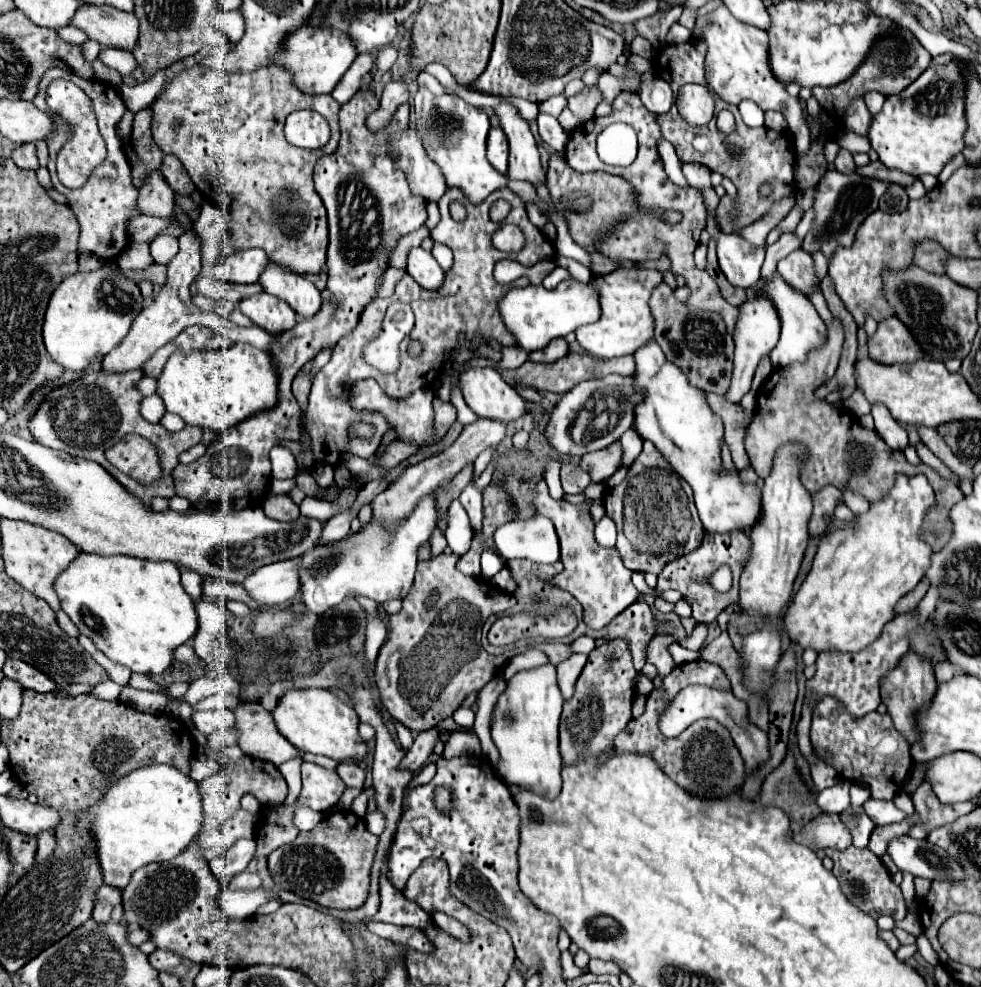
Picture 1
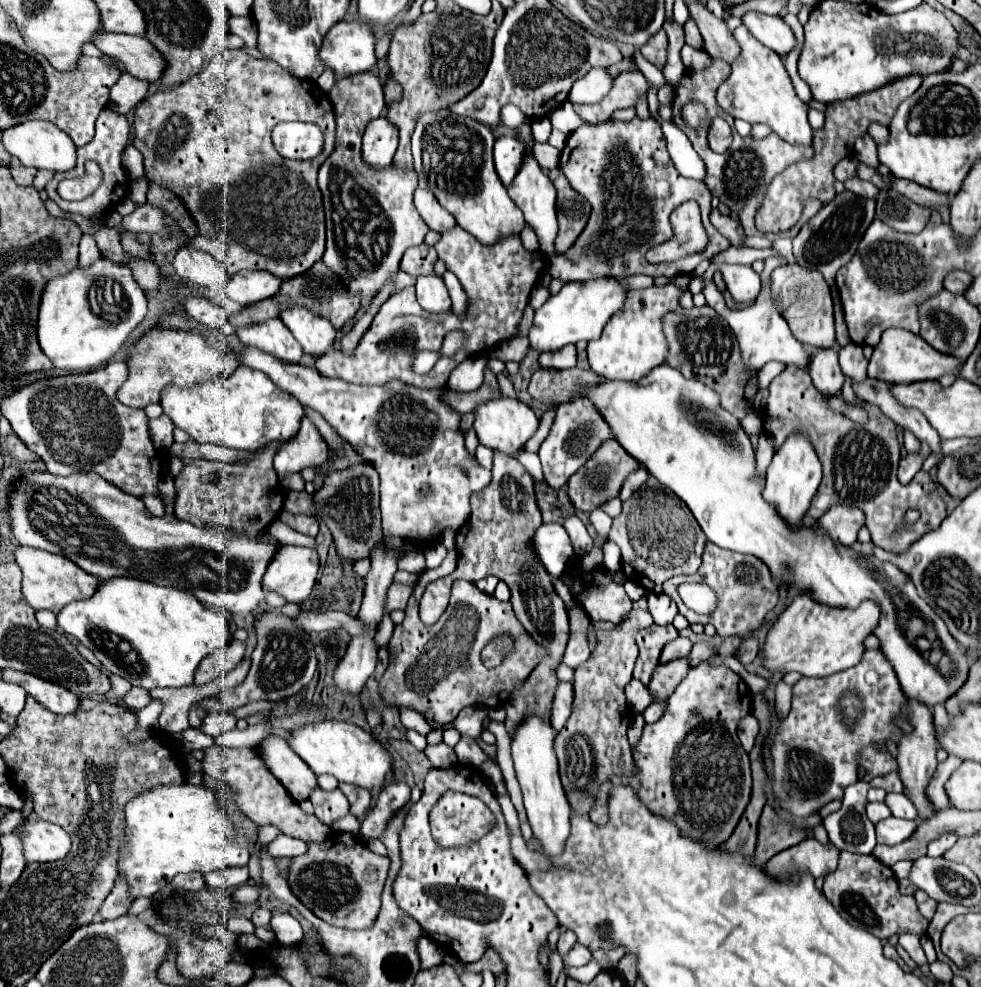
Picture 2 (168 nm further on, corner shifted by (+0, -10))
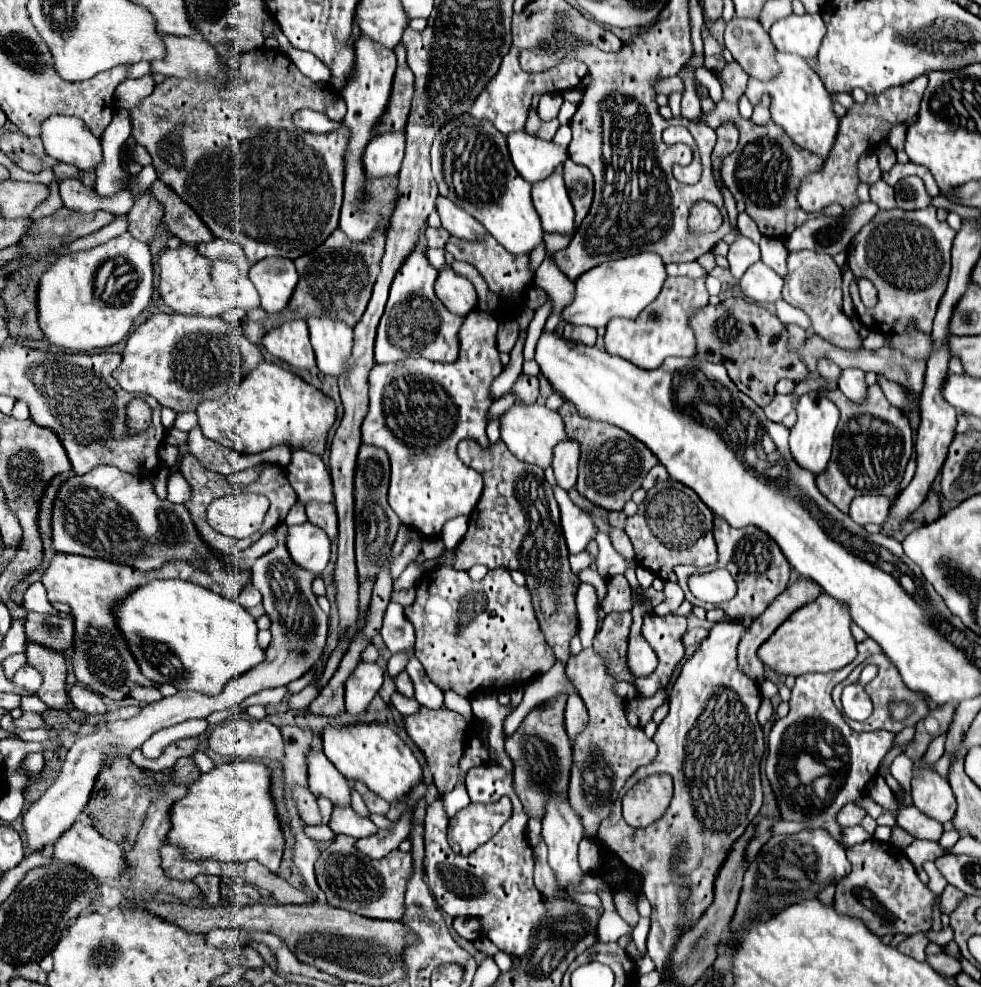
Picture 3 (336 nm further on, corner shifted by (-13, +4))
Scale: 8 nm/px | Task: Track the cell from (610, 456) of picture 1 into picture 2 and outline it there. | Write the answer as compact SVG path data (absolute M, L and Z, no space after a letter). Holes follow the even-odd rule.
M608 440L606 444L602 444L602 448L598 452L594 452L594 456L588 460L588 464L584 464L584 468L580 468L580 472L576 472L568 480L568 496L574 504L574 508L578 508L582 512L590 512L590 510L598 508L602 502L618 496L624 478L630 472L634 472L638 466L640 466L640 462L636 458L632 458L616 440Z

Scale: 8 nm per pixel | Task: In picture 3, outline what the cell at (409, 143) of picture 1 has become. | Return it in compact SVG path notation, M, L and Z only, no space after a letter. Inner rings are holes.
M439 196L437 212L441 216L443 228L455 238L461 238L467 242L479 242L487 234L487 230L473 216L465 214L465 210L461 210L459 206L453 206L453 202L449 198Z

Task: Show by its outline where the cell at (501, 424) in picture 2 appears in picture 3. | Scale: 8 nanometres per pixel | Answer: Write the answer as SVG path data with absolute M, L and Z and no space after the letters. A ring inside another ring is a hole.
M515 404L509 412L501 416L501 440L507 444L507 448L517 460L535 464L545 470L551 466L553 448L559 442L565 442L567 434L565 434L565 424L557 412L547 410L543 404L529 404L529 406Z

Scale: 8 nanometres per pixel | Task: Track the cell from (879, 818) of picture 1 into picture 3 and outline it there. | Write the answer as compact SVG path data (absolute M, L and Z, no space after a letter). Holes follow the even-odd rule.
M901 806L897 824L903 830L907 830L913 838L919 838L919 840L939 842L939 838L943 834L943 826L939 822L933 822L933 818L925 818L925 814L919 814L919 810L915 806L909 806L909 808Z

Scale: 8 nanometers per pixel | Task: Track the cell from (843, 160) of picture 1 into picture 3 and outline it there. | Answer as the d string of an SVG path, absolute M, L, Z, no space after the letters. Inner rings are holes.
M879 180L871 186L871 202L875 202L879 206L879 210L893 210L895 208L895 192L893 188Z

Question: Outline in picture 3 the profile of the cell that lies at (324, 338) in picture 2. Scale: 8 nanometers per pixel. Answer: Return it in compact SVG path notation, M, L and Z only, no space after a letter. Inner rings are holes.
M309 318L311 346L317 356L317 368L325 376L339 378L345 372L353 348L353 330L343 322L327 318Z

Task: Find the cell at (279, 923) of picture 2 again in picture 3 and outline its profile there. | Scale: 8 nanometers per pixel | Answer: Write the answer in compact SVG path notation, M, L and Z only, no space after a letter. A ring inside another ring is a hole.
M235 760L229 764L215 766L211 772L201 774L189 786L189 794L173 806L173 830L167 836L185 850L187 858L213 858L219 862L249 862L257 860L267 870L277 872L285 850L285 838L281 830L281 820L277 816L275 800L271 794L271 770L257 760Z

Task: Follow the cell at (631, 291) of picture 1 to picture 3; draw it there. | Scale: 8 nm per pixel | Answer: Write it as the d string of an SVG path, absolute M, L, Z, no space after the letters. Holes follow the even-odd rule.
M669 276L661 294L635 320L613 318L607 324L605 350L633 362L639 368L659 368L669 356L693 358L697 354L697 344L689 326L689 318L697 312L699 306L705 308L707 298L709 294L705 290L705 278L693 280L687 276Z

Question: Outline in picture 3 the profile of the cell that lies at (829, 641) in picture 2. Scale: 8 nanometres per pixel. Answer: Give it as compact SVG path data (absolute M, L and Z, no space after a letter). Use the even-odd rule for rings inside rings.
M829 594L795 610L757 650L759 660L781 676L803 676L809 672L831 672L847 666L857 656L857 642L849 630L851 616L841 602Z

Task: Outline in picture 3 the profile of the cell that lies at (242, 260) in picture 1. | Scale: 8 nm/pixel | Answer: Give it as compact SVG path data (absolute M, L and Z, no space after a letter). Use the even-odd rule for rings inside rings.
M265 258L253 264L249 278L261 296L261 308L269 314L287 308L299 280L293 260L289 258Z

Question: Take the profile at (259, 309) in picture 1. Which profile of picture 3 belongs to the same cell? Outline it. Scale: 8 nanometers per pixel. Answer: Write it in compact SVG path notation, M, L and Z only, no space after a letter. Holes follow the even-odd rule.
M301 320L285 322L283 326L271 330L263 338L265 350L279 358L281 362L301 368L301 370L311 370L315 366L315 354L309 342L309 330L307 324Z

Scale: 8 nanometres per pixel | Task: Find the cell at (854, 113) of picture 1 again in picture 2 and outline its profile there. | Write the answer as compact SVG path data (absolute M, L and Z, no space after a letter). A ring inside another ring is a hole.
M864 134L864 136L860 136L856 140L856 144L854 144L854 156L860 162L872 166L872 168L878 166L878 160L876 160L876 142L872 140L870 134Z

